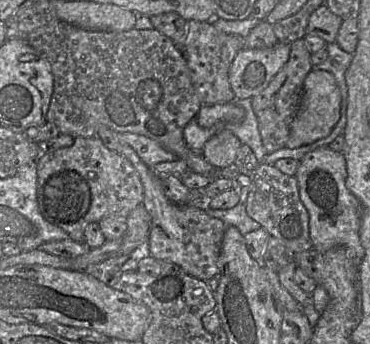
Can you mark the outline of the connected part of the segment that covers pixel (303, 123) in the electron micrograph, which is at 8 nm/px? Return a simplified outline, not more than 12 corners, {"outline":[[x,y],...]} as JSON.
{"outline":[[312,70],[285,148],[328,136],[341,116],[334,76]]}

